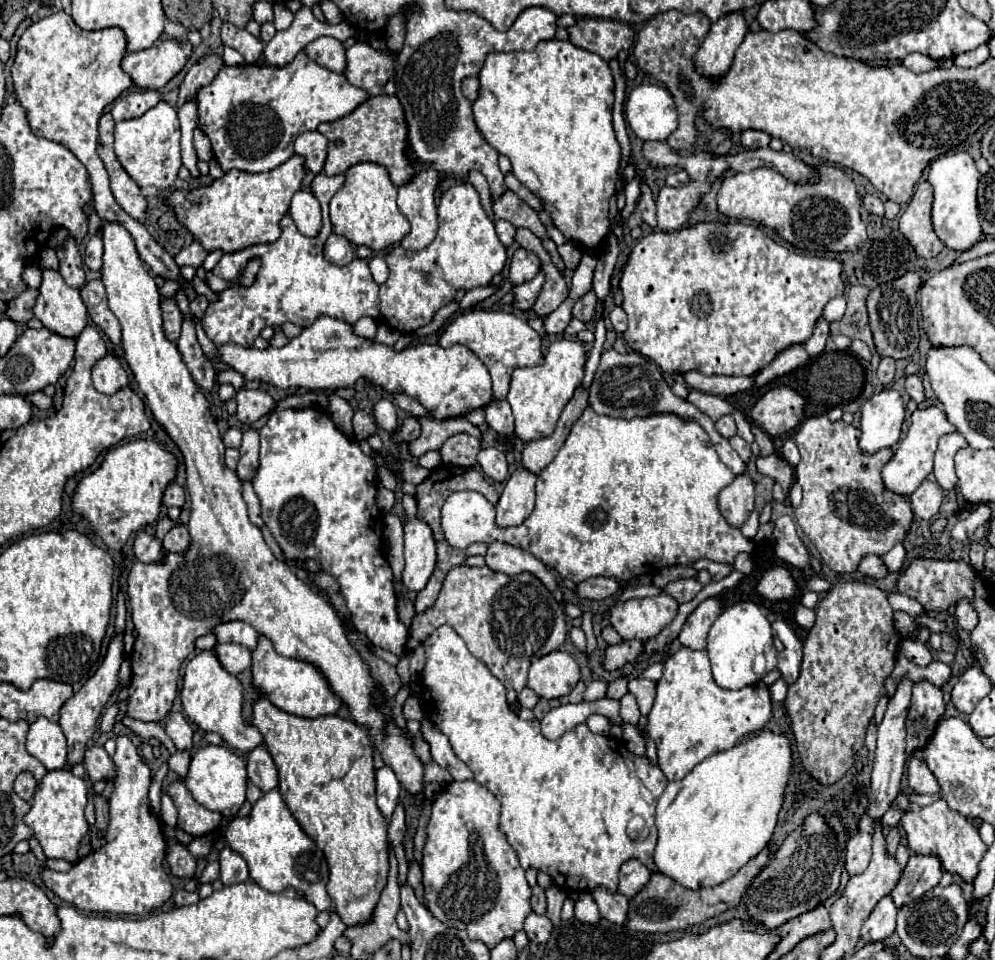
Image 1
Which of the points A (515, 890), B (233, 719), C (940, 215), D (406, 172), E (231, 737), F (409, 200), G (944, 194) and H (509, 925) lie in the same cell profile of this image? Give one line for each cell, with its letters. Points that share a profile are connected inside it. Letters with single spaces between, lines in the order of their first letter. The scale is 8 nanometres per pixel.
A H
B E
C G
D
F

